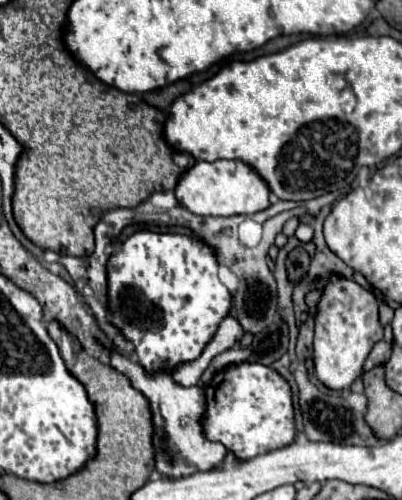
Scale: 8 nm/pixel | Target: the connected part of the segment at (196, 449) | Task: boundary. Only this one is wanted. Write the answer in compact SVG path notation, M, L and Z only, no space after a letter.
M111 352L111 366L127 376L133 388L137 388L149 402L151 410L151 424L153 424L153 454L155 454L155 470L165 478L177 480L181 476L191 476L195 472L219 468L219 464L227 456L227 448L219 442L209 442L203 432L199 418L205 410L205 396L199 386L183 388L173 382L171 374L167 372L153 372L145 374L141 364Z

